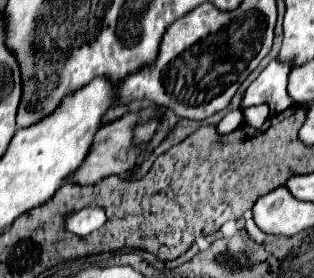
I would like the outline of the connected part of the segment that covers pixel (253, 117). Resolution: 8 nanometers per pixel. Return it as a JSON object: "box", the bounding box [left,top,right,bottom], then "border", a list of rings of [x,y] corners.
{"box":[244,105,268,127],"border":[[[260,105],[260,107],[248,107],[244,111],[244,117],[246,117],[246,123],[250,127],[262,127],[262,123],[268,119],[268,107],[266,105]]]}

